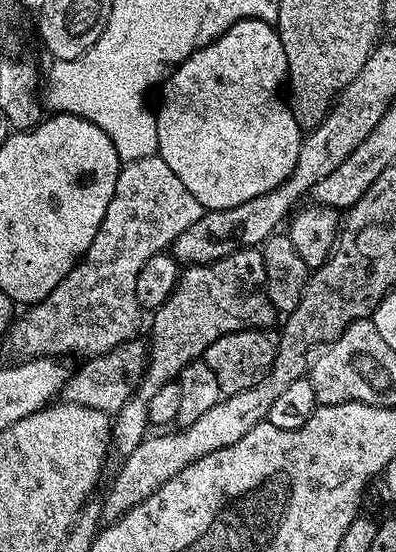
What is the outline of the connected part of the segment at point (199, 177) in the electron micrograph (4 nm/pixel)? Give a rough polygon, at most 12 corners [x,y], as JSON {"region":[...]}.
{"region":[[240,20],[176,66],[158,155],[206,210],[294,170],[280,34]]}

